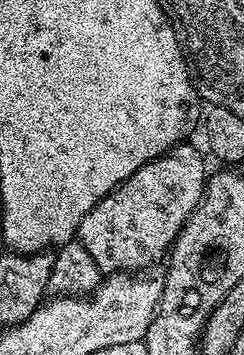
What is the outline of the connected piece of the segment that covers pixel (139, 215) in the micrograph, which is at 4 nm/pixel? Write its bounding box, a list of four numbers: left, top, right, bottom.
[78,144,210,275]

